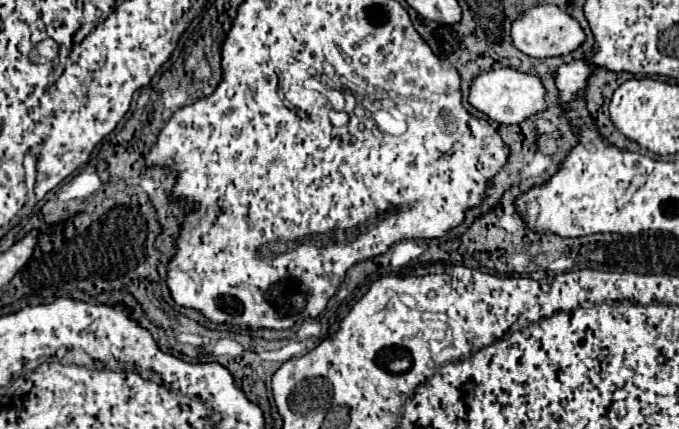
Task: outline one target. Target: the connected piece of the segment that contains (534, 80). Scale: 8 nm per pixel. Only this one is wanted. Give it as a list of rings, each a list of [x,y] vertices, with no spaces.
[[[501,67],[501,69],[485,71],[471,81],[469,103],[477,111],[485,113],[489,119],[493,119],[501,125],[517,125],[523,119],[531,117],[533,113],[539,113],[545,109],[545,89],[543,89],[539,77],[515,71],[511,67]]]

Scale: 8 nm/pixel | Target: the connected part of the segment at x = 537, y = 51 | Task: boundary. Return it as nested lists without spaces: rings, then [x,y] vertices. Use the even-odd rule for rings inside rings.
[[[541,3],[541,5],[529,7],[513,21],[511,39],[513,39],[513,45],[521,53],[535,57],[535,59],[545,59],[545,57],[567,55],[567,53],[575,51],[585,41],[585,33],[579,27],[579,23],[573,17],[569,17],[565,11],[561,11],[557,5]]]

